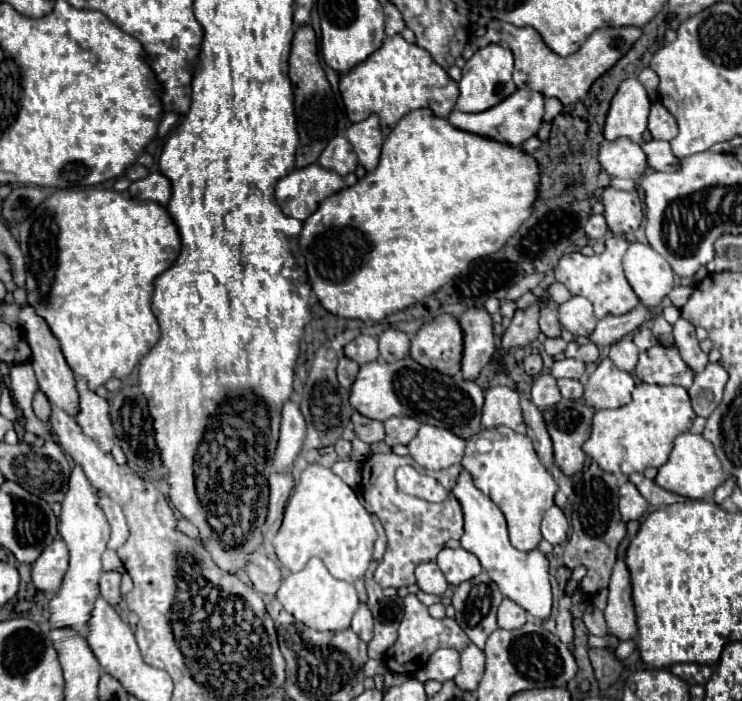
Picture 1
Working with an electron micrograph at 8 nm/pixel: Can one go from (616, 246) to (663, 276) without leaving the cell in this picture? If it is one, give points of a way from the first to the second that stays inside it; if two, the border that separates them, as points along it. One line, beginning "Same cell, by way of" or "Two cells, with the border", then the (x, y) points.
Two cells, with the border (631, 240), (629, 248), (623, 257), (622, 266), (625, 277), (629, 285), (631, 285), (631, 289), (639, 298), (640, 304)

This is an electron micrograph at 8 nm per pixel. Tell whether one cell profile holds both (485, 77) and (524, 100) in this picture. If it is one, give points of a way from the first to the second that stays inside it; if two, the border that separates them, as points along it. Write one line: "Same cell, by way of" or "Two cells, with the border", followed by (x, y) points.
Two cells, with the border (467, 113), (487, 111), (487, 109), (499, 105), (501, 101), (505, 101), (518, 88)

